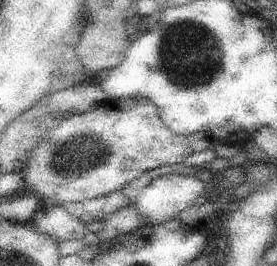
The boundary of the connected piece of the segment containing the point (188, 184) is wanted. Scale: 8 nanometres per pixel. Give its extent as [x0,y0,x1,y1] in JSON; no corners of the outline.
[136,174,207,225]

